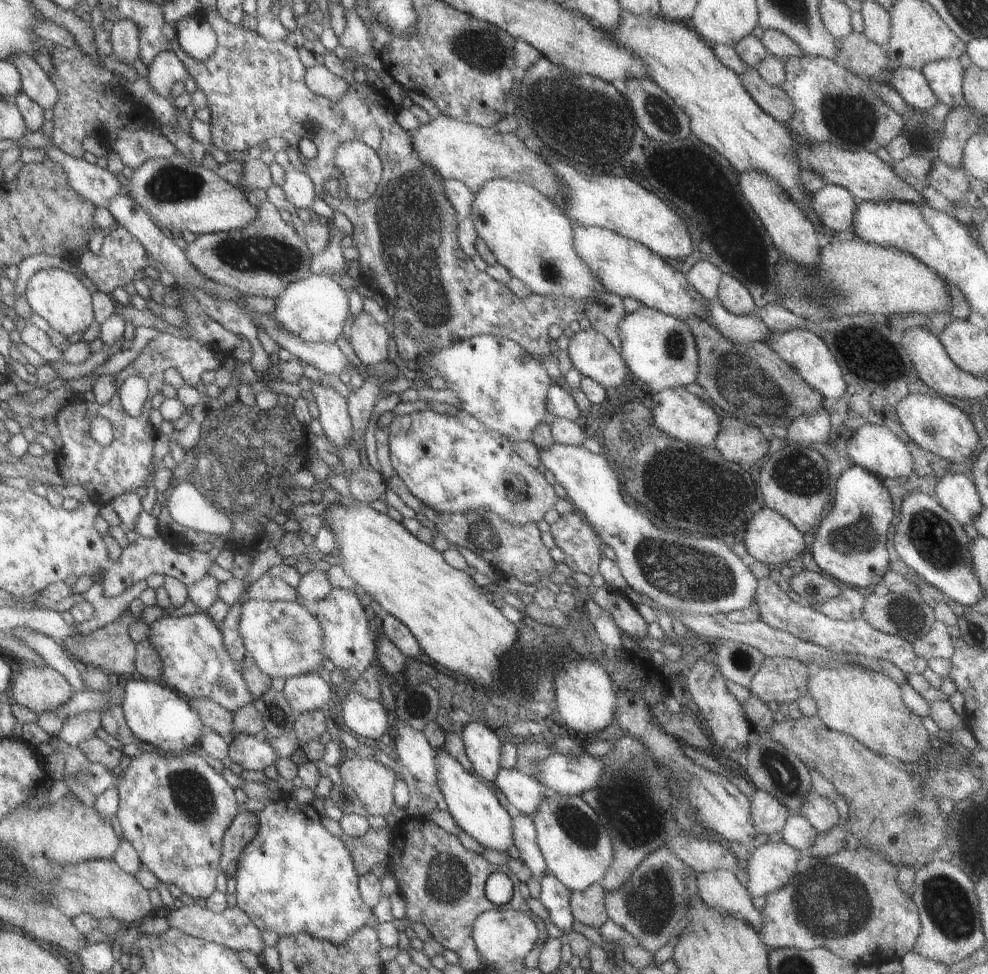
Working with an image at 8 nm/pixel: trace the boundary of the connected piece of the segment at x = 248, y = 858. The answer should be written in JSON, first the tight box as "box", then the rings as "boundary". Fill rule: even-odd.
{"box":[234,794,373,944],"boundary":[[[290,794],[286,796],[281,796],[270,804],[267,804],[264,809],[256,813],[258,816],[258,822],[260,826],[258,827],[258,832],[254,836],[254,840],[244,848],[244,852],[240,855],[240,860],[238,860],[238,868],[236,869],[236,892],[234,892],[234,898],[238,908],[243,910],[250,920],[260,929],[260,930],[272,930],[278,935],[290,936],[295,934],[300,934],[300,932],[306,932],[308,936],[314,936],[318,940],[326,940],[326,942],[332,942],[332,944],[344,944],[356,930],[368,926],[373,922],[373,912],[363,900],[358,890],[359,874],[356,872],[356,866],[354,860],[352,860],[352,854],[350,850],[346,848],[346,844],[340,840],[339,837],[332,836],[324,826],[322,826],[321,815],[317,811],[315,804],[310,803],[299,803],[290,797]]]}

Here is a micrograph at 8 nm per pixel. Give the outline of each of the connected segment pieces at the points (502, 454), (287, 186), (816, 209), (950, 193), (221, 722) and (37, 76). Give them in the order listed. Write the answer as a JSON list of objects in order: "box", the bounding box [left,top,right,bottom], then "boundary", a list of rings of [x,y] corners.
[{"box":[388,409,560,524],"boundary":[[[458,409],[454,414],[419,410],[394,418],[388,426],[389,456],[392,468],[408,490],[436,512],[464,514],[474,510],[494,512],[510,524],[537,523],[560,499],[552,484],[536,467],[528,466],[512,450],[512,443],[498,432],[486,428],[471,414]]]},{"box":[281,167,317,209],"boundary":[[[296,167],[285,170],[281,188],[285,192],[287,202],[296,208],[310,209],[314,200],[317,199],[313,182],[305,172],[300,172]]]},{"box":[810,183,857,231],"boundary":[[[826,183],[810,193],[810,208],[816,220],[833,231],[852,229],[857,204],[852,193],[837,184]]]},{"box":[926,158,968,205],"boundary":[[[936,158],[932,161],[926,182],[944,198],[961,205],[966,203],[966,194],[968,194],[967,175],[963,168],[950,168]]]},{"box":[188,697,234,737],"boundary":[[[206,697],[190,699],[188,704],[200,714],[203,724],[208,729],[214,730],[218,736],[226,737],[232,734],[234,712],[222,708],[214,700]]]},{"box":[9,54,58,110],"boundary":[[[14,54],[9,59],[21,76],[21,91],[37,102],[44,110],[50,110],[58,98],[58,90],[49,74],[45,73],[30,54]]]}]

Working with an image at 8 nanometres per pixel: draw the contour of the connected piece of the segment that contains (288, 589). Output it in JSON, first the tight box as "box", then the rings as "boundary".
{"box":[246,572,298,601],"boundary":[[[268,572],[262,574],[246,592],[248,599],[266,601],[290,601],[298,600],[296,589],[289,585],[288,580],[271,577]]]}

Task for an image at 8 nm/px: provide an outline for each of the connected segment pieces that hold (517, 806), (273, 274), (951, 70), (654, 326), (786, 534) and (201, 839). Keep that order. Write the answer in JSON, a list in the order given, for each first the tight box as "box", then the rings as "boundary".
[{"box":[493,767,554,814],"boundary":[[[516,767],[500,769],[493,782],[495,786],[506,796],[513,814],[536,814],[536,806],[544,800],[548,793],[554,793],[542,786],[533,775],[522,774]]]},{"box":[183,196,314,299],"boundary":[[[259,196],[258,212],[252,224],[235,231],[213,232],[197,235],[183,251],[186,260],[202,275],[218,284],[238,290],[244,296],[267,296],[276,299],[292,282],[309,277],[314,253],[292,225],[281,217],[279,208]]]},{"box":[921,58,965,109],"boundary":[[[960,58],[926,64],[921,71],[939,102],[951,109],[963,102],[962,80],[964,80],[965,68]]]},{"box":[618,304,698,393],"boundary":[[[642,304],[636,311],[624,316],[624,320],[618,326],[618,332],[620,351],[627,370],[632,372],[634,378],[639,378],[646,386],[649,386],[653,393],[666,388],[682,388],[696,382],[696,378],[698,378],[698,351],[694,335],[686,326],[684,319],[667,315]]]},{"box":[739,506,806,568],"boundary":[[[766,506],[756,510],[750,522],[746,520],[746,524],[742,526],[742,534],[739,535],[744,541],[749,560],[767,564],[770,568],[782,567],[782,564],[793,559],[799,560],[798,554],[802,554],[806,548],[803,532],[800,532],[790,519]]]},{"box":[113,750,241,899],"boundary":[[[195,750],[177,753],[155,754],[140,752],[132,757],[128,768],[118,777],[120,802],[113,821],[120,836],[128,841],[146,866],[164,884],[174,884],[182,894],[194,899],[205,898],[216,891],[216,877],[220,874],[222,839],[232,820],[241,811],[234,789]]]}]

